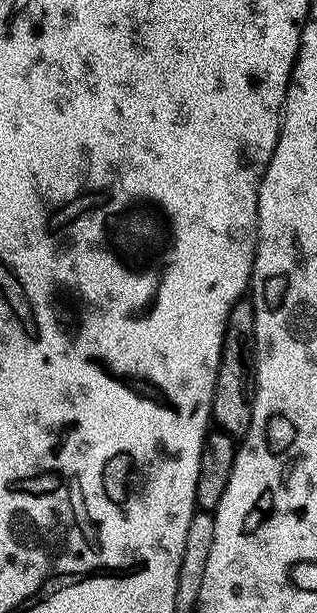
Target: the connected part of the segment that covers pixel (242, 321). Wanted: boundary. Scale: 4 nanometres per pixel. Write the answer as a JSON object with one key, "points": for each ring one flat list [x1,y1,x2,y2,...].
{"points":[[241,299,226,319,224,342,220,352,220,366,212,396,212,416,215,428,242,439,250,431,252,399,256,391,256,316,251,300]]}

